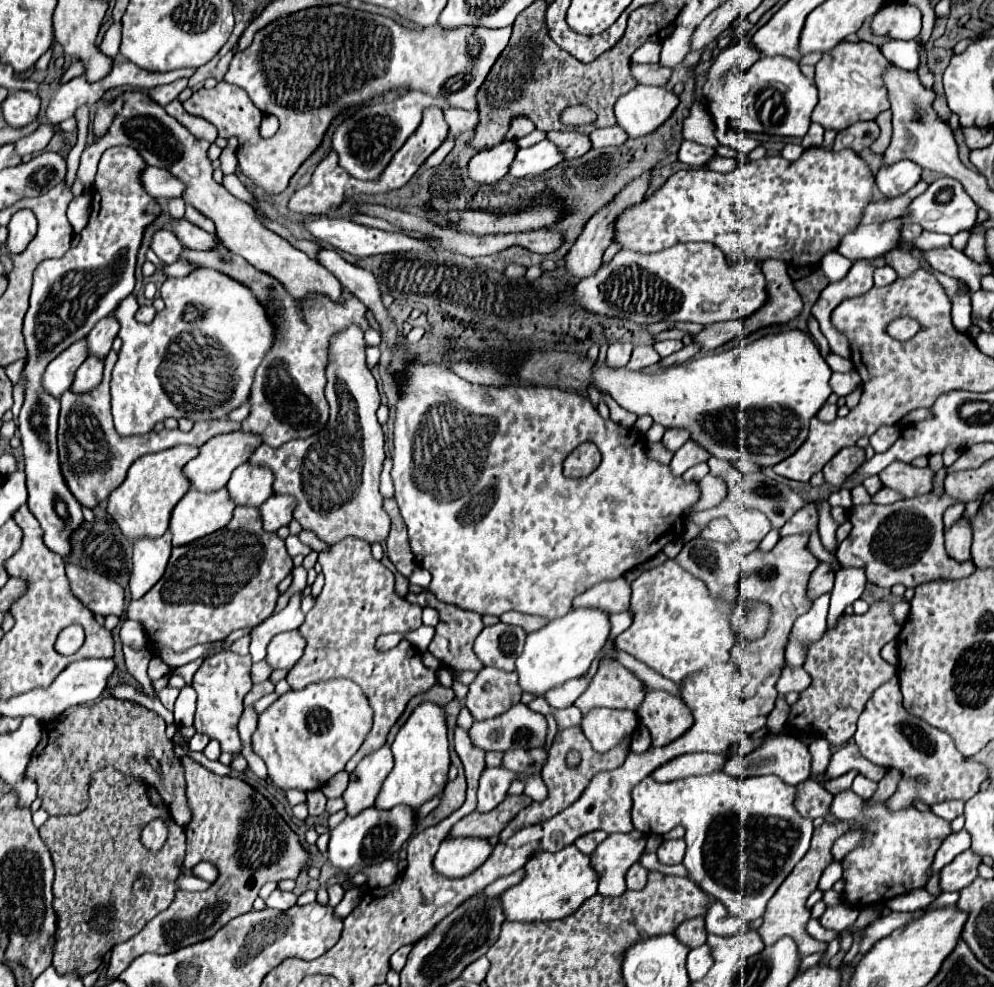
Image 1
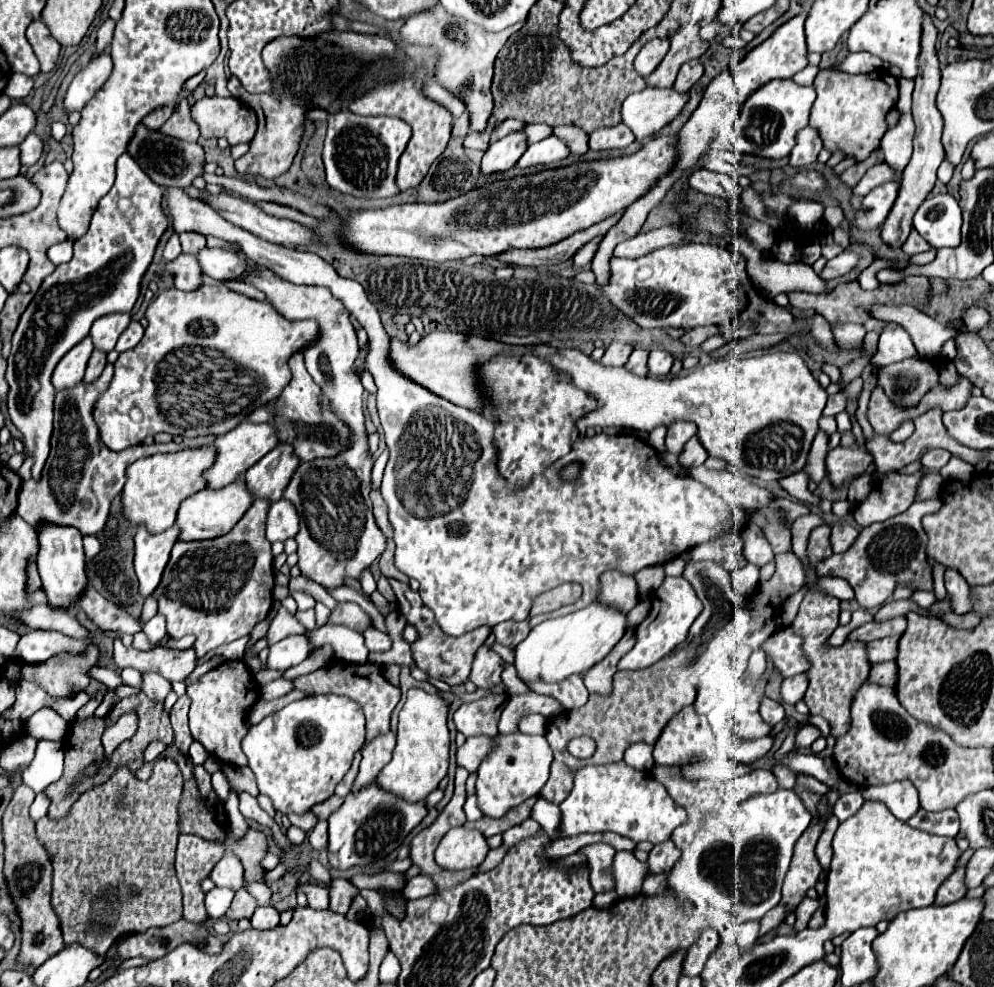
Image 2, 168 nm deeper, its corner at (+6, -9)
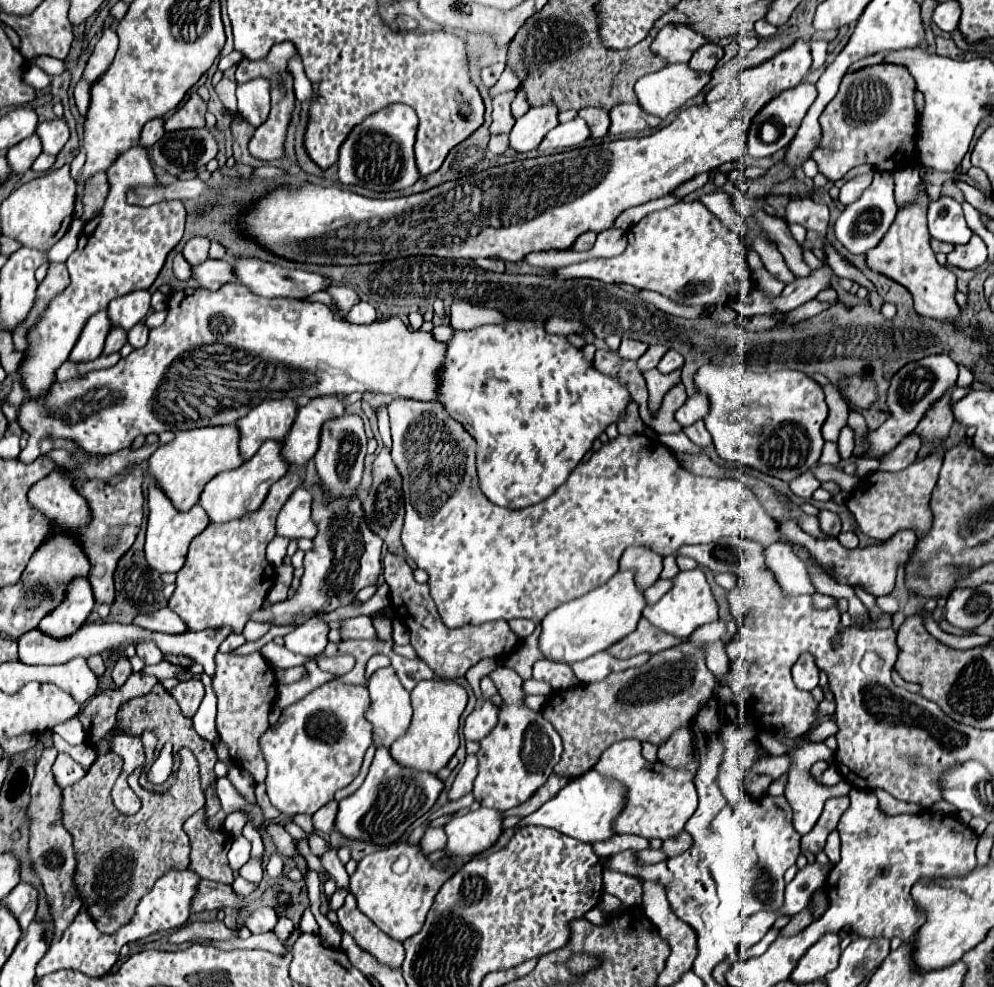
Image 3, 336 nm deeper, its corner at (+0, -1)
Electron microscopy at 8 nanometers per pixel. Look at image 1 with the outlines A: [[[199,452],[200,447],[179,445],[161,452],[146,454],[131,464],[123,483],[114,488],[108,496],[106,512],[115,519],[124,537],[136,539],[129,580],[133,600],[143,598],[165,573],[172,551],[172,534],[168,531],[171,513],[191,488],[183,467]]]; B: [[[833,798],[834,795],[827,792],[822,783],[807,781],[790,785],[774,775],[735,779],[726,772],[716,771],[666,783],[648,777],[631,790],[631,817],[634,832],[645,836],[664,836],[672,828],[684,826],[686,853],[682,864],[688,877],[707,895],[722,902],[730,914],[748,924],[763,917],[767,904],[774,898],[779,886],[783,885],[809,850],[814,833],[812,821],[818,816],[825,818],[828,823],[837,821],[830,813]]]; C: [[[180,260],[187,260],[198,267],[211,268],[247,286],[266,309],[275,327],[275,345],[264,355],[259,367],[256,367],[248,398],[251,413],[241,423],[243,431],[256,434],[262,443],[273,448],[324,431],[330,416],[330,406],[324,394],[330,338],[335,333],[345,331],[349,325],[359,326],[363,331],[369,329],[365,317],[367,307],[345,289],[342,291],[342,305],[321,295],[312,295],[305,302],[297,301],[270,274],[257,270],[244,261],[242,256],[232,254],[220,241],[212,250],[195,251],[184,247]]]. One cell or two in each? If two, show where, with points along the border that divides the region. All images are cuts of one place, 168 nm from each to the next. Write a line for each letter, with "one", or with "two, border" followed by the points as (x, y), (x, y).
A: two, border (167, 532), (156, 537), (142, 536), (136, 539)
B: two, border (797, 785), (797, 795), (793, 803), (795, 808), (801, 815), (812, 820)
C: one

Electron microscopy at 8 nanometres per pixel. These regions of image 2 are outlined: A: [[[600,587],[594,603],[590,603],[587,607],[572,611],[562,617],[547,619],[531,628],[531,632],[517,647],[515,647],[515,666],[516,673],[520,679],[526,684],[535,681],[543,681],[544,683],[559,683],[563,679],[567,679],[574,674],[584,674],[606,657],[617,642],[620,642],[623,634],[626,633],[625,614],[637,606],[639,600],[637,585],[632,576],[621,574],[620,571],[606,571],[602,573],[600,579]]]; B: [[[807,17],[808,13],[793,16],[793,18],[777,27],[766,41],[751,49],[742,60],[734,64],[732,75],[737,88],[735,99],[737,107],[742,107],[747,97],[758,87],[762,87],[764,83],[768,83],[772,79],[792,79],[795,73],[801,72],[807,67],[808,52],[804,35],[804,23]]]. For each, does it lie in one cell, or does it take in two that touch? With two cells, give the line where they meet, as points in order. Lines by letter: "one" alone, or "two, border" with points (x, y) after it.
A: two, border (595, 602), (613, 607), (624, 614)
B: one

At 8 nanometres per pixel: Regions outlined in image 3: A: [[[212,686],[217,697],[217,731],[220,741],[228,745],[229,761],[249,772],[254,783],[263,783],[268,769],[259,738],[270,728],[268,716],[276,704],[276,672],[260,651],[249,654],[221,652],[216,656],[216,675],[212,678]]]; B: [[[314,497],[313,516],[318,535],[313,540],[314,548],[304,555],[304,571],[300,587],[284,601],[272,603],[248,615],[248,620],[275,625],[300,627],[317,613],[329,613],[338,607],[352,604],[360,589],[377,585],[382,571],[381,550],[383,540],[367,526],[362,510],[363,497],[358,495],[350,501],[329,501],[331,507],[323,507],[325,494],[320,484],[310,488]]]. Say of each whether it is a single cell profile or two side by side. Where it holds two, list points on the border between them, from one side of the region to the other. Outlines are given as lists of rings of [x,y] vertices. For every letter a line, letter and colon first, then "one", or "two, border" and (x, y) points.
A: one
B: one

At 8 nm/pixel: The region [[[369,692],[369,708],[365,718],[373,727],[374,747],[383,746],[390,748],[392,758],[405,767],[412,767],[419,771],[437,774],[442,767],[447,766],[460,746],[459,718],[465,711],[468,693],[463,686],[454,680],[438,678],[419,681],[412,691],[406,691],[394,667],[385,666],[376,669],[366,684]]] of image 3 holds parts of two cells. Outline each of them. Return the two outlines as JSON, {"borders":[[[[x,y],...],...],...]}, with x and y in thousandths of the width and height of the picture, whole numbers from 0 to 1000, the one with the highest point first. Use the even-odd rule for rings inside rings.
{"borders":[[[[387,675],[378,678],[368,693],[371,701],[371,717],[367,721],[367,727],[375,737],[376,757],[385,756],[392,758],[403,745],[409,741],[414,728],[414,714],[412,701],[407,699],[396,676]]],[[[441,687],[422,690],[412,700],[415,718],[409,741],[392,756],[394,768],[407,777],[440,784],[450,776],[463,756],[462,727],[468,720],[471,702],[457,689]]]]}

